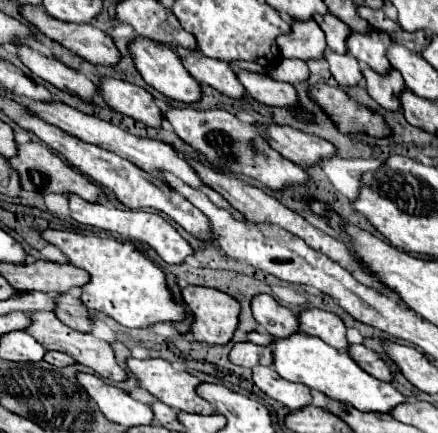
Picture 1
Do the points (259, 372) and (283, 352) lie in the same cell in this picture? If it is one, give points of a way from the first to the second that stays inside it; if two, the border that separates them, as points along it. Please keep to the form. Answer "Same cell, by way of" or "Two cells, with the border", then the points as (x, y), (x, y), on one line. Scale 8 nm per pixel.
Two cells, with the border (272, 366), (276, 370), (276, 373), (280, 375), (281, 378), (287, 379), (289, 382), (303, 383), (306, 387), (309, 387), (311, 389)

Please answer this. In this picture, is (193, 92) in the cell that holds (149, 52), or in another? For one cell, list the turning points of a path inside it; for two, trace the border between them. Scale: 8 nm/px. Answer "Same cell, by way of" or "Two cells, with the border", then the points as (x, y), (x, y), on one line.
Same cell, by way of (174, 67)

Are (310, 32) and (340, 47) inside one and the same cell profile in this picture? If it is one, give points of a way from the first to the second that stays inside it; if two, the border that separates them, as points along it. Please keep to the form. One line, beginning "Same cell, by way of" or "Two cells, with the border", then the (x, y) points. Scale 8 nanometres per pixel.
Two cells, with the border (315, 20), (315, 22), (320, 26), (320, 29), (322, 29), (322, 31), (324, 31), (325, 33), (328, 49)

